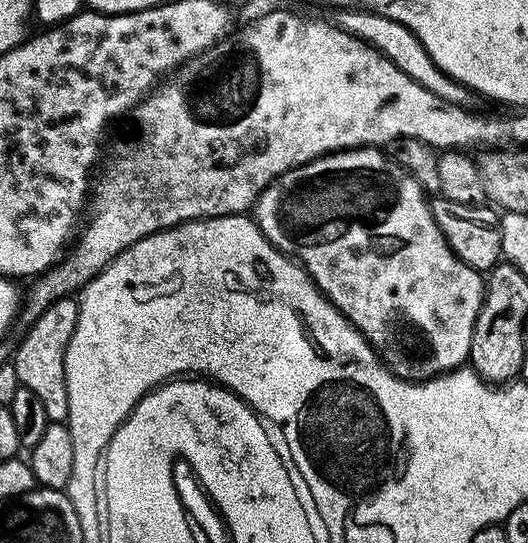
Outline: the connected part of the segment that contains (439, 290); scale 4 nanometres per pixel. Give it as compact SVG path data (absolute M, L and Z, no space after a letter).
M361 147L317 157L316 160L308 161L297 169L291 169L289 173L283 173L261 191L254 206L254 220L262 235L266 235L266 239L275 249L288 254L308 272L312 282L328 298L329 303L368 340L368 344L376 350L382 364L402 381L426 381L430 377L439 377L442 373L451 373L453 369L461 368L469 360L472 328L480 305L484 302L484 277L452 254L452 249L445 243L436 223L433 206L430 201L428 205L427 199L424 198L424 192L425 186L416 174L409 173L399 160L392 158L391 161L379 148Z

